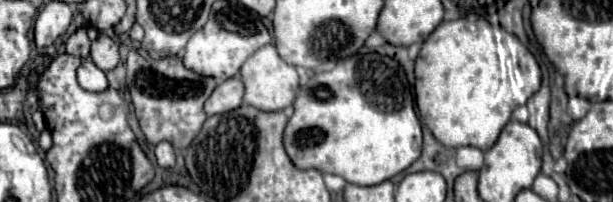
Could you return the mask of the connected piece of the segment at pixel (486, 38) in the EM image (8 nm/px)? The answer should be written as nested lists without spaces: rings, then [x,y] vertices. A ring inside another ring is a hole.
[[[467,19],[443,21],[433,35],[423,43],[421,53],[415,61],[415,93],[417,93],[417,107],[419,119],[425,123],[437,141],[445,147],[453,149],[455,165],[465,171],[479,171],[483,167],[483,151],[493,147],[501,127],[509,123],[513,109],[517,107],[511,95],[511,85],[505,85],[497,65],[497,53],[493,43],[493,31],[487,21],[479,21],[475,29],[469,27]]]

